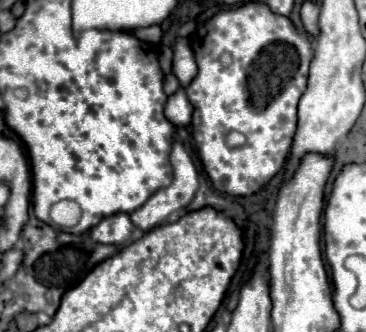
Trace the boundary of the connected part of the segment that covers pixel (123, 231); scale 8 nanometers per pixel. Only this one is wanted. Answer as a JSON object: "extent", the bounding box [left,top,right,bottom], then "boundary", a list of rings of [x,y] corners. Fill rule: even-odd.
{"extent":[90,214,134,244],"boundary":[[[114,214],[104,218],[98,226],[90,230],[90,238],[100,244],[126,244],[130,242],[130,234],[134,224],[130,222],[128,214]]]}

